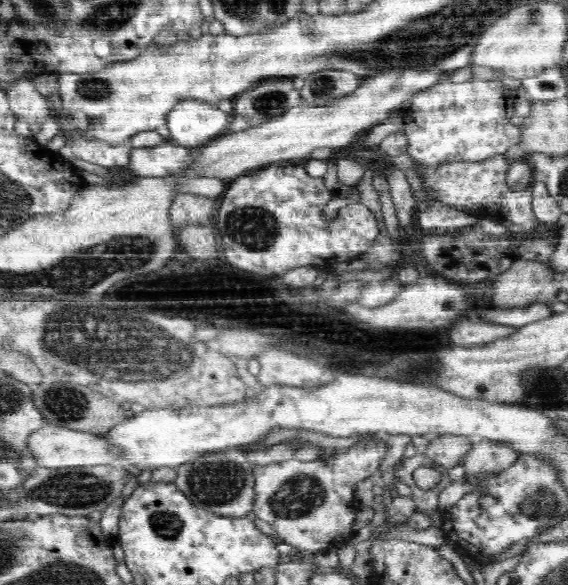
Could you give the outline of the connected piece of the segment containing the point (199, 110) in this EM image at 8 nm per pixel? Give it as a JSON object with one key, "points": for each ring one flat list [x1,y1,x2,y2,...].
{"points":[[197,99,175,104,166,115,170,141,197,149,218,140,234,124,234,113,223,112,215,105]]}

